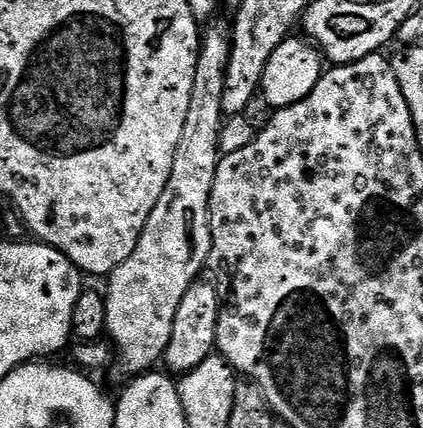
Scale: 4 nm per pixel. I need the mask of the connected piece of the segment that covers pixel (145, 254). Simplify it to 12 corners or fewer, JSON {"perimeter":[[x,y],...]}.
{"perimeter":[[231,25],[202,30],[174,168],[107,275],[127,376],[161,365],[212,258]]}

